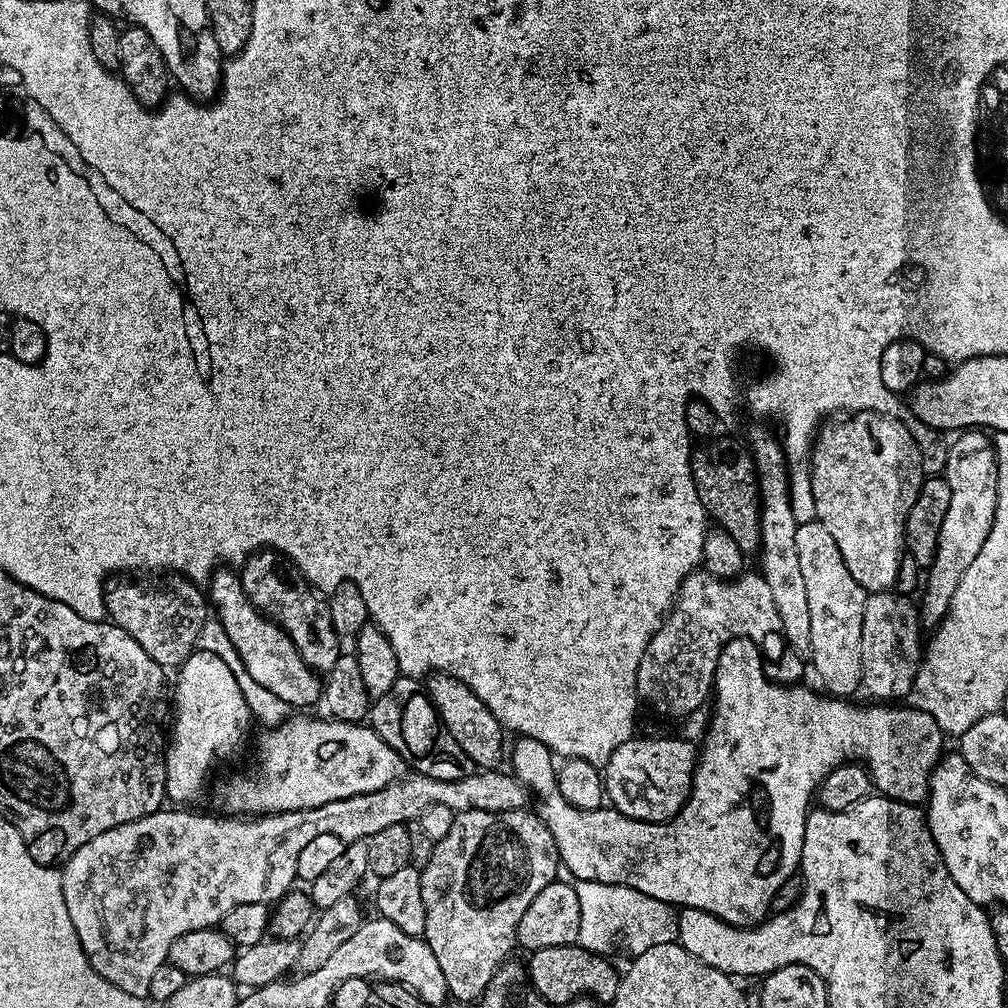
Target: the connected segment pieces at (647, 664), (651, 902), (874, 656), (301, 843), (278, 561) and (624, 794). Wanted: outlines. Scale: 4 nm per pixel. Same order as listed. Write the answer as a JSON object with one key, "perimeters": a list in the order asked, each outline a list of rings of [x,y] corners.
{"perimeters":[[[[694,571],[682,582],[671,612],[665,615],[664,623],[660,625],[654,638],[650,638],[646,654],[642,654],[642,662],[636,675],[637,697],[643,703],[645,700],[660,716],[688,716],[703,704],[709,703],[716,683],[718,658],[728,643],[738,638],[746,638],[764,646],[775,633],[783,633],[782,618],[778,616],[778,606],[774,606],[770,586],[766,586],[759,571],[745,571],[734,580],[720,580],[716,576],[711,576],[709,572]]],[[[573,879],[571,885],[574,894],[578,894],[578,910],[582,910],[580,947],[608,954],[620,940],[621,946],[637,957],[650,950],[650,946],[677,943],[678,912],[673,905],[617,884]]],[[[895,590],[873,592],[865,595],[862,610],[862,688],[869,692],[876,702],[900,702],[907,697],[914,686],[914,678],[920,669],[922,659],[922,640],[920,644],[920,613],[917,605],[909,597],[900,595]]],[[[473,770],[465,780],[435,780],[429,776],[419,774],[408,774],[399,782],[386,786],[382,790],[374,790],[370,794],[354,794],[354,798],[342,798],[338,802],[326,802],[326,806],[318,806],[310,810],[294,810],[293,812],[276,812],[272,816],[257,816],[255,818],[225,818],[220,816],[203,816],[196,810],[161,810],[138,818],[134,822],[126,822],[122,826],[114,826],[114,830],[106,830],[106,834],[98,834],[98,838],[90,838],[86,846],[78,846],[74,854],[68,860],[65,860],[60,872],[60,885],[62,886],[62,898],[66,898],[66,911],[70,913],[70,922],[74,922],[74,930],[78,930],[78,942],[82,942],[82,950],[86,950],[86,958],[106,982],[118,986],[118,990],[126,990],[126,994],[147,997],[150,990],[150,981],[152,976],[158,970],[158,966],[168,963],[170,946],[174,946],[177,938],[182,938],[182,934],[190,934],[190,930],[202,930],[203,928],[215,928],[223,920],[234,906],[246,906],[246,902],[262,902],[269,906],[275,905],[277,900],[281,900],[286,893],[293,891],[298,877],[298,854],[302,854],[305,848],[318,834],[334,834],[342,838],[345,842],[354,840],[367,841],[369,836],[378,834],[378,830],[386,830],[386,826],[395,824],[411,825],[419,821],[420,815],[430,806],[441,804],[450,806],[454,813],[465,812],[466,810],[490,810],[491,812],[519,812],[527,809],[530,804],[530,793],[515,775],[509,774],[504,770]]],[[[261,550],[252,553],[238,572],[240,585],[263,616],[273,620],[294,642],[298,654],[317,674],[326,674],[342,655],[342,639],[331,622],[327,599],[317,592],[290,560],[285,560],[275,550]]],[[[670,734],[670,736],[648,736],[645,740],[639,740],[639,738],[633,738],[622,742],[622,746],[618,746],[618,750],[614,750],[614,754],[610,754],[610,758],[602,766],[603,785],[606,793],[607,803],[612,803],[618,811],[624,816],[629,816],[629,821],[639,822],[644,826],[651,826],[654,824],[667,824],[668,821],[673,820],[677,814],[682,810],[682,806],[688,801],[689,796],[692,794],[692,775],[696,773],[696,765],[698,763],[698,748],[695,743],[690,741],[680,740],[676,734]]]]}

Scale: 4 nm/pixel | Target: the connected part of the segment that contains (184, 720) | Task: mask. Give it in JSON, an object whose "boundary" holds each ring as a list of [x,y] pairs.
{"boundary":[[[191,652],[175,673],[174,719],[164,749],[165,797],[176,806],[192,806],[200,796],[212,767],[244,740],[250,723],[246,698],[222,658],[209,652]]]}

